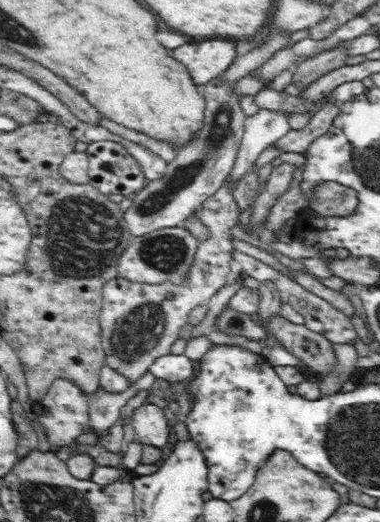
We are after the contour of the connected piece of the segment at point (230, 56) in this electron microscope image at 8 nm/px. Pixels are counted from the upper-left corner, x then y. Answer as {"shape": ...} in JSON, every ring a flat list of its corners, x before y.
{"shape":[[208,39,172,49,176,57,202,87,222,75,236,59,236,45,228,39]]}

